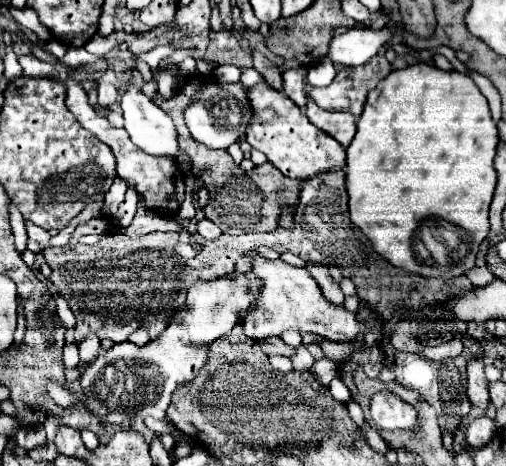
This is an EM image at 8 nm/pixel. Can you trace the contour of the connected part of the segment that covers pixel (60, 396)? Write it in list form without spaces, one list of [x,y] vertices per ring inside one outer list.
[[[54,382],[48,384],[48,394],[56,400],[58,406],[72,406],[72,404],[78,400],[66,386],[58,386],[58,384],[54,384]]]

